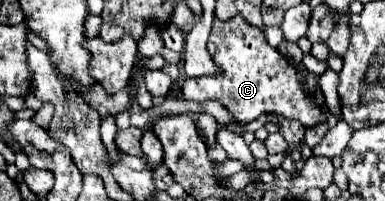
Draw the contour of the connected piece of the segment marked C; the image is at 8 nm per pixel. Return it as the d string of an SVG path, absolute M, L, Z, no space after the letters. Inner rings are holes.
M234 17L230 21L216 19L208 39L208 51L214 63L224 69L224 75L186 79L182 87L186 99L216 99L242 125L258 119L262 113L284 115L286 119L300 121L304 127L314 127L326 121L326 115L314 99L314 91L304 89L302 77L296 75L296 65L292 65L284 55L266 43L262 29L248 25L240 17Z

